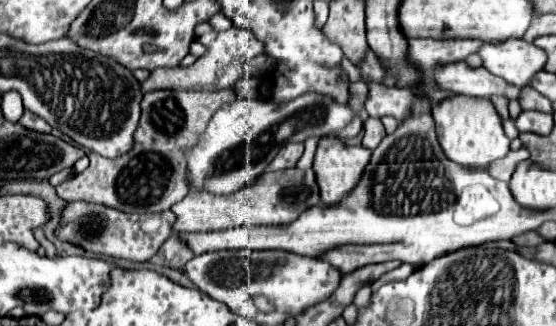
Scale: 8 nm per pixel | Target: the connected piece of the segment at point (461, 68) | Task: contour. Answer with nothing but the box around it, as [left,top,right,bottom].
[433,61,521,99]

